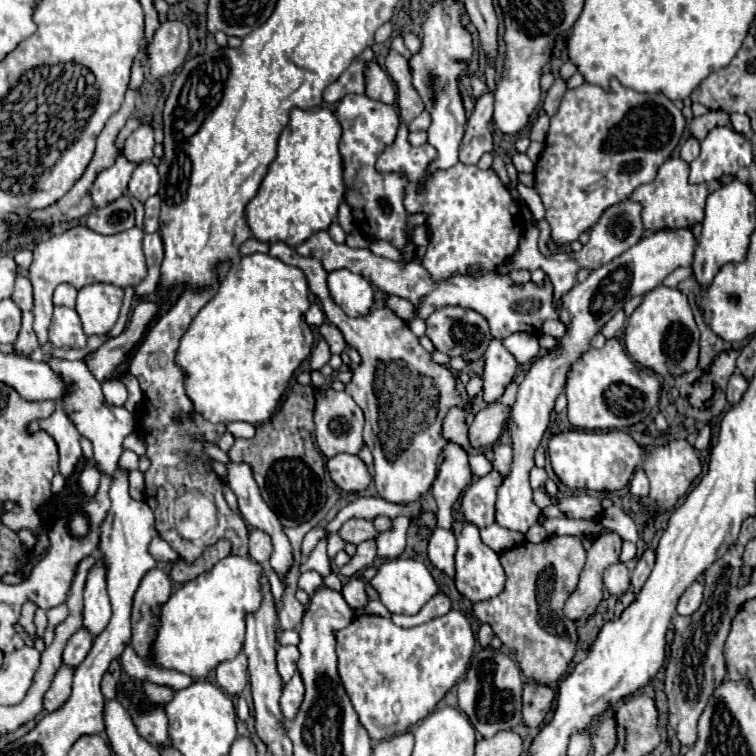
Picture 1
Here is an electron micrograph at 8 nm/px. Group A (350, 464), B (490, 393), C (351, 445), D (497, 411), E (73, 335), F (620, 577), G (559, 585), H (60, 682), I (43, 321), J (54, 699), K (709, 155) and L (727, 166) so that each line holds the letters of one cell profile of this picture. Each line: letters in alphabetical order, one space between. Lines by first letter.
A
B
C
D
E
F
G
H J
I
K L

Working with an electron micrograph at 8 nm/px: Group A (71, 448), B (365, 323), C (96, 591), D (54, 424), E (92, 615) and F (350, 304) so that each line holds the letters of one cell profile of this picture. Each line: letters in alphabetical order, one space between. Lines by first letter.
A D
B
C E
F

